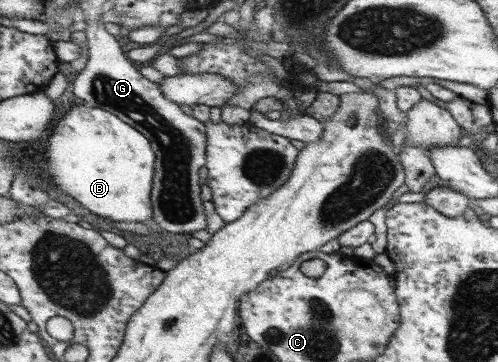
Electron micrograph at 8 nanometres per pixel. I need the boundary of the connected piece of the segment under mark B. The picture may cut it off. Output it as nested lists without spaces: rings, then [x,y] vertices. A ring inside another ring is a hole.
[[[78,104],[72,109],[72,113],[65,115],[56,127],[53,134],[47,140],[48,163],[44,169],[35,169],[39,174],[48,169],[54,183],[62,187],[62,191],[74,195],[74,201],[82,201],[88,209],[102,217],[112,217],[114,221],[148,221],[156,219],[153,203],[153,189],[157,176],[157,150],[153,141],[146,137],[137,126],[130,125],[125,118],[100,107],[88,104]]]

